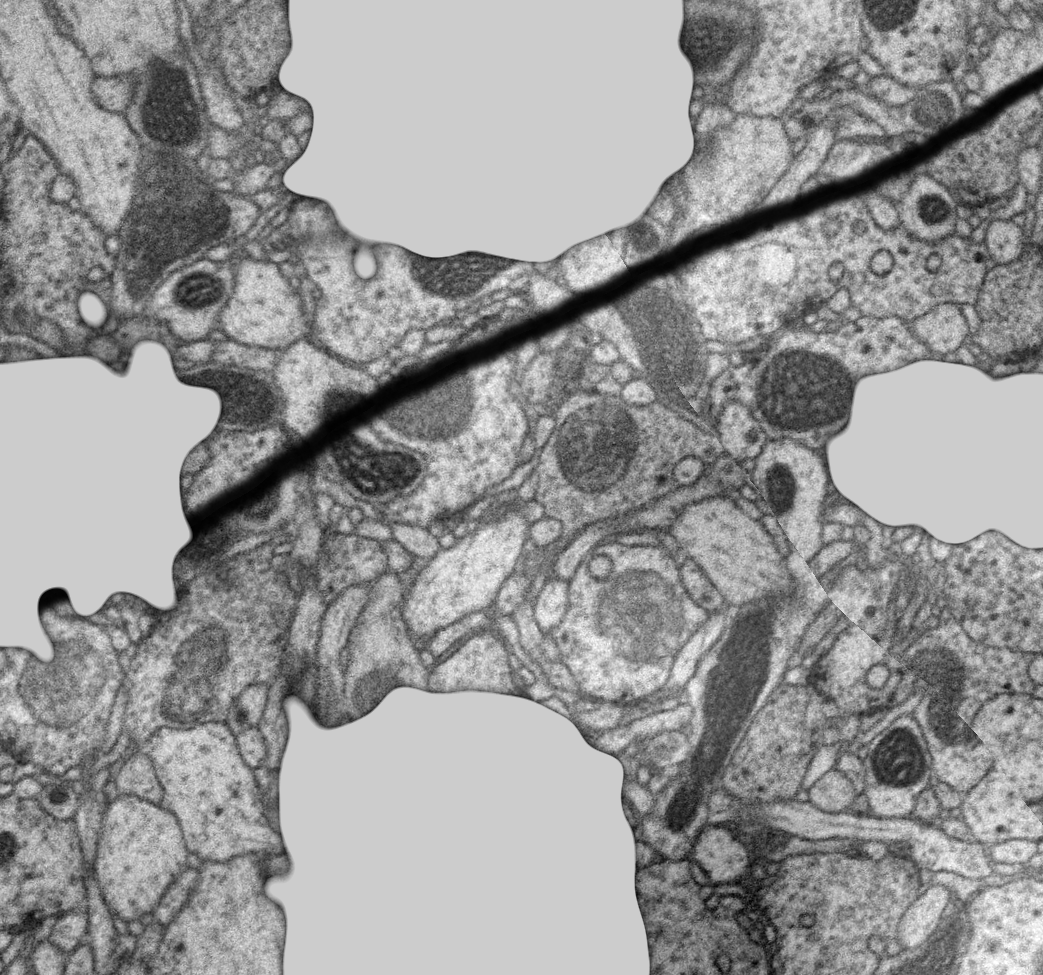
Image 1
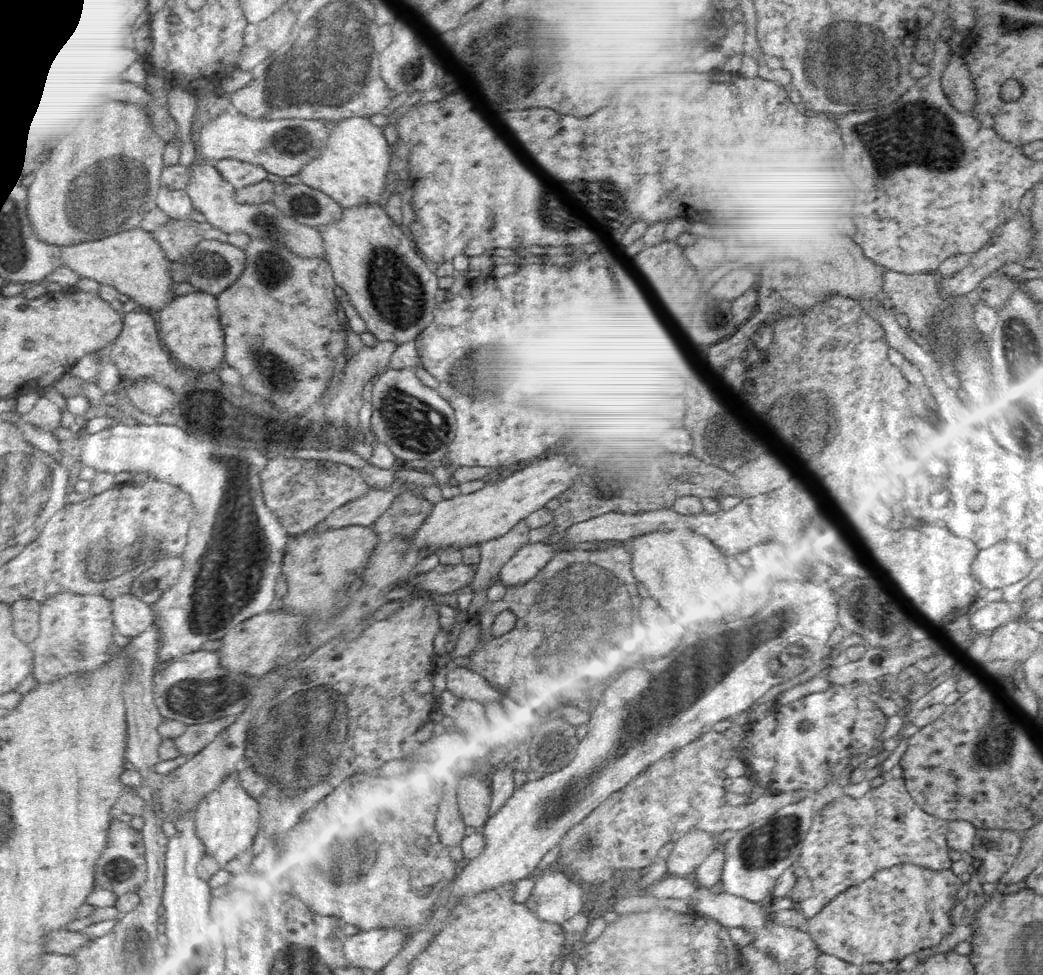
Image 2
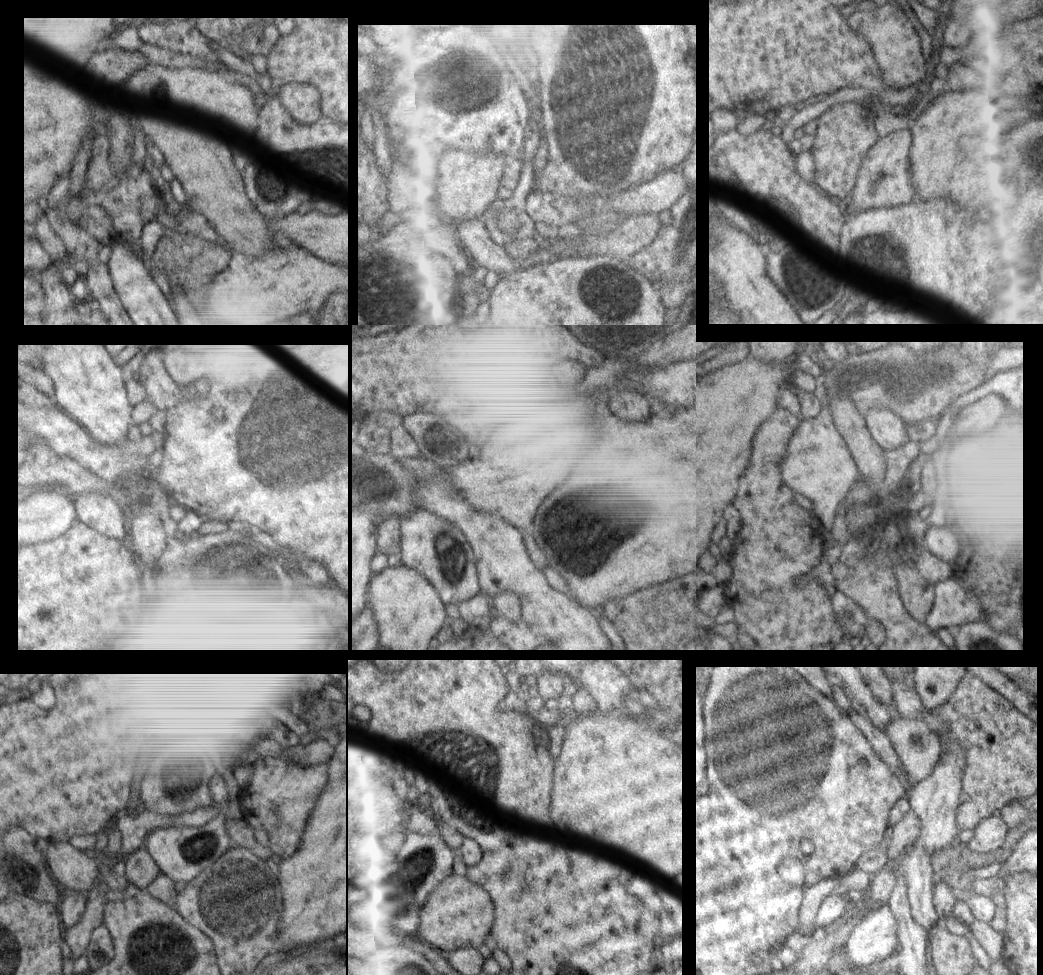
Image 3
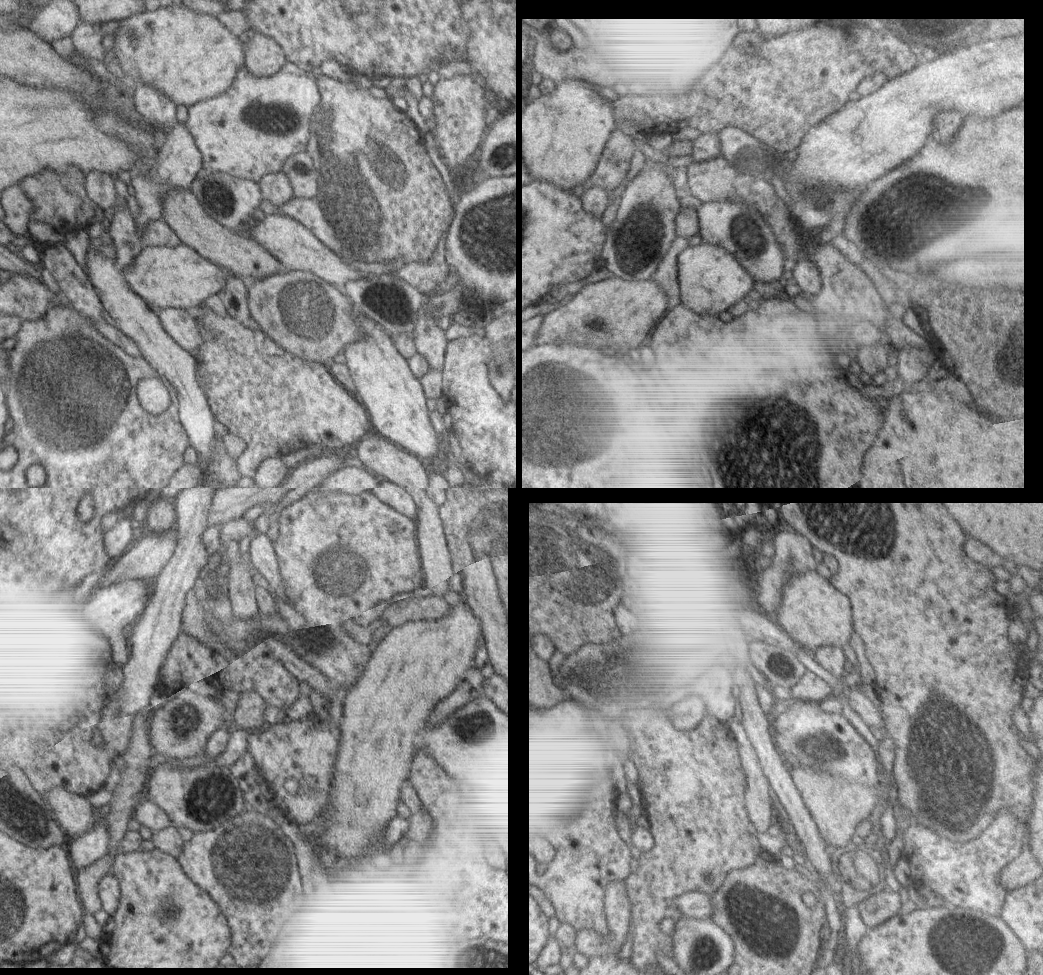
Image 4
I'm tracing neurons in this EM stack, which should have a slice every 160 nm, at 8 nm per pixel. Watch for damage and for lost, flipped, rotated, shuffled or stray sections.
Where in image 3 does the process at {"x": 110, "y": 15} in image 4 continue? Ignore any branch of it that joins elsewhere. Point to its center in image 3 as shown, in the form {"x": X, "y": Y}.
{"x": 111, "y": 67}

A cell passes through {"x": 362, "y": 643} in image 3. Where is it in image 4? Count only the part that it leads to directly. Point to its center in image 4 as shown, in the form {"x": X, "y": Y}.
{"x": 667, "y": 274}

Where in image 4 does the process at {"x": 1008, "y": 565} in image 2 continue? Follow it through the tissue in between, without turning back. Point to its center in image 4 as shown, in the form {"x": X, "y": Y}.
{"x": 617, "y": 910}

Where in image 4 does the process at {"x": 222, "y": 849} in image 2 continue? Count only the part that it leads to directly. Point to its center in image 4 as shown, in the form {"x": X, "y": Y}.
{"x": 164, "y": 277}

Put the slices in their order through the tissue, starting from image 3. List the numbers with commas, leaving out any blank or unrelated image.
3, 4, 1, 2

